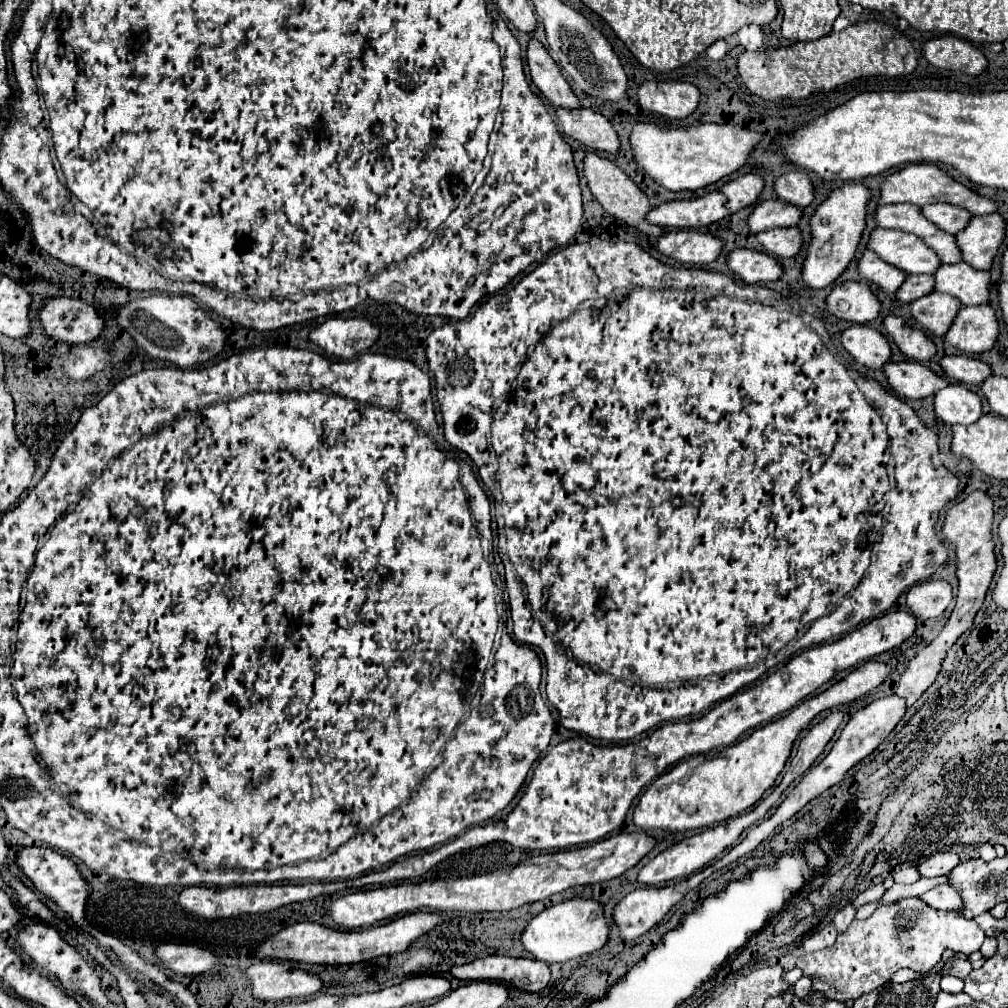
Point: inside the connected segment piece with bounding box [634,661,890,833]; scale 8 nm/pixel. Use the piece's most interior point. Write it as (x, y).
(707, 789)

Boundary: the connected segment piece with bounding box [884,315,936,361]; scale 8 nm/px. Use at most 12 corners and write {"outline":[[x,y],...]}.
{"outline":[[890,315],[884,327],[906,357],[930,361],[934,341]]}

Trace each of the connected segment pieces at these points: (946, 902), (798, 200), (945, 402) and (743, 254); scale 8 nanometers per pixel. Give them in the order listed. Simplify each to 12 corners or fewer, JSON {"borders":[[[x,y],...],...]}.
{"borders":[[[940,885],[922,895],[934,909],[962,909],[958,891]],[[806,171],[776,179],[778,199],[808,207],[816,197]],[[964,385],[936,393],[936,417],[970,425],[982,415],[980,397]],[[736,249],[728,267],[748,285],[778,281],[784,267],[756,249]]]}

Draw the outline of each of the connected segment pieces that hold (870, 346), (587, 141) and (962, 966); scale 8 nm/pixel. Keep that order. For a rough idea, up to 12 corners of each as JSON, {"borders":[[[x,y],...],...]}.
{"borders":[[[866,325],[842,333],[844,349],[868,369],[882,369],[892,349]],[[556,109],[562,131],[590,151],[618,153],[610,121],[590,109]],[[960,957],[946,973],[964,979],[972,971],[970,961]]]}

